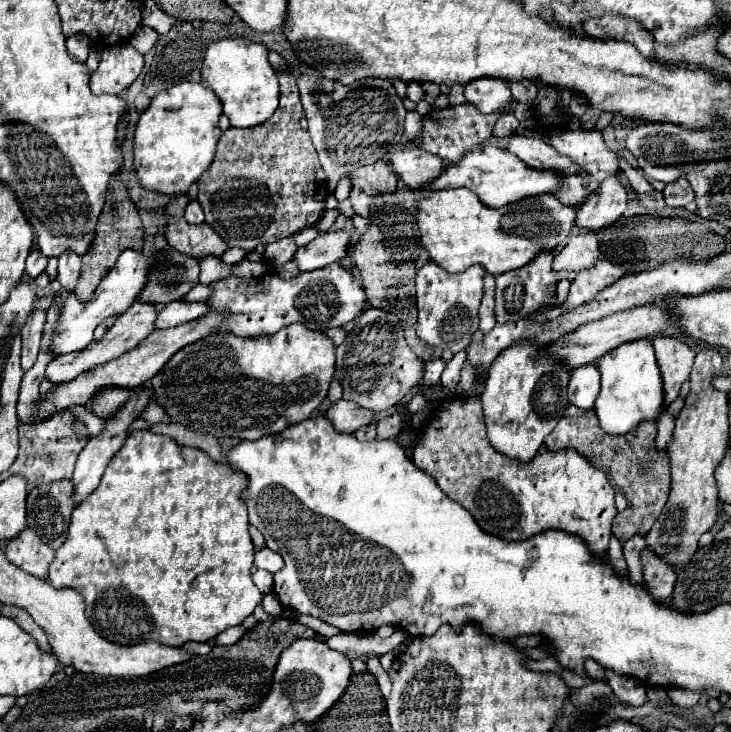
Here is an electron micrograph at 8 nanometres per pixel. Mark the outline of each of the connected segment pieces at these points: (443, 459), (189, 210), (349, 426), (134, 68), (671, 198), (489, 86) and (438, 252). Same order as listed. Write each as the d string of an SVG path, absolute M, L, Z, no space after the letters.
M478 395L444 401L438 407L436 417L432 417L430 423L424 427L422 439L414 447L412 459L420 469L424 469L436 479L438 487L452 501L468 509L476 519L476 523L490 535L508 541L518 541L528 539L546 529L564 529L568 533L580 535L588 543L590 551L594 551L596 555L604 555L608 549L608 539L612 535L612 521L616 517L614 487L610 485L608 477L602 471L598 471L586 457L580 457L572 449L546 451L546 447L542 447L538 455L528 463L498 453L496 449L492 449L488 441L482 401Z
M194 199L186 205L186 211L184 211L184 219L188 223L202 223L204 221L204 215L202 215L202 205Z
M336 401L326 411L326 419L332 423L332 427L340 433L354 433L358 427L374 421L374 413L358 407L354 401Z
M122 43L108 47L102 53L98 69L90 77L90 89L94 95L120 95L134 83L142 67L142 53L132 45Z
M680 177L674 183L666 185L664 197L666 197L666 205L670 205L670 207L684 207L690 201L694 201L694 191L692 191L690 183L684 177Z
M476 79L474 83L466 83L464 97L482 113L504 109L512 99L508 83L502 83L502 79Z
M422 187L412 189L416 197L416 215L420 241L424 249L430 253L430 261L438 263L450 273L460 273L474 263L480 263L488 273L500 275L512 269L524 267L544 249L562 249L568 243L568 235L576 221L576 209L560 203L554 195L540 195L540 201L524 201L524 211L520 205L508 205L500 209L490 209L484 203L478 203L478 197L466 189L454 191L426 191Z

